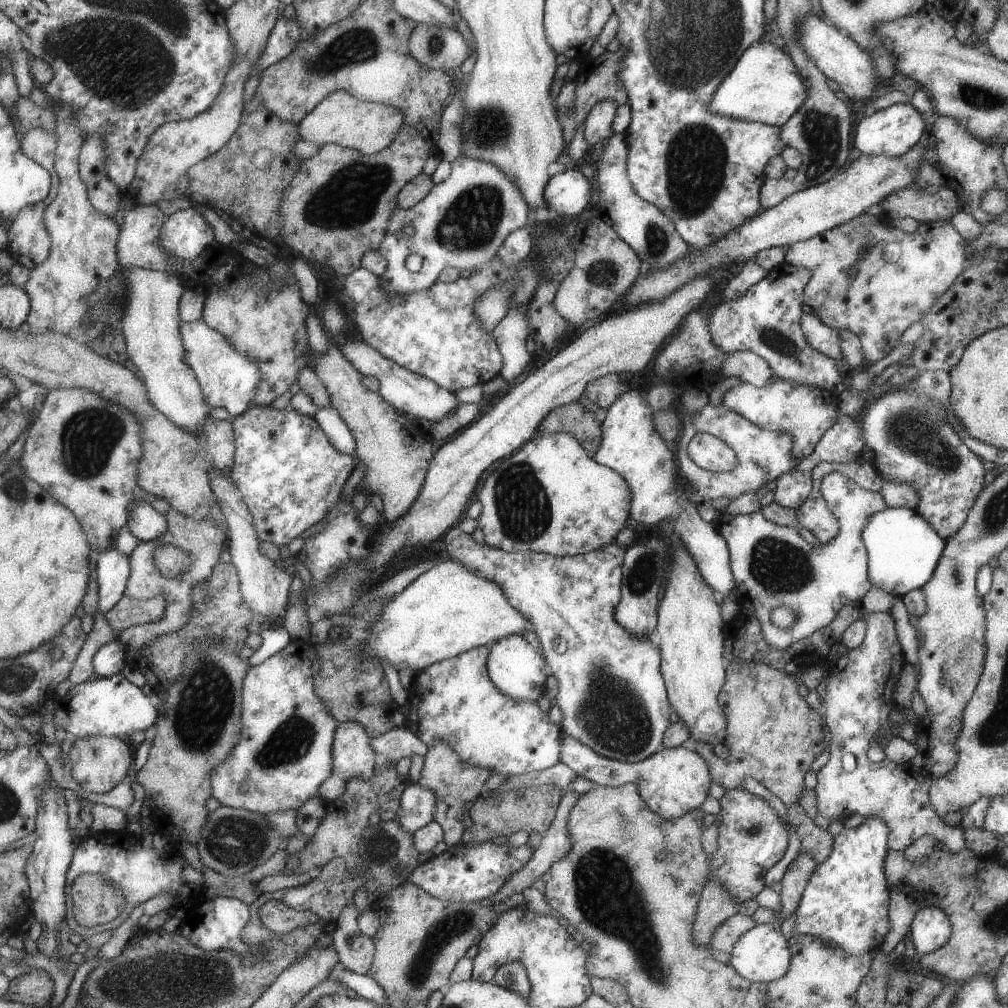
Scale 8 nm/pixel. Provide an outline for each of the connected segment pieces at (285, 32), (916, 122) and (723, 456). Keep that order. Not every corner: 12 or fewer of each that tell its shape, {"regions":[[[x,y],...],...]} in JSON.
{"regions":[[[277,18],[250,76],[285,58],[295,48],[300,24]],[[895,103],[865,114],[853,146],[900,157],[925,135],[921,113]],[[697,432],[689,459],[704,471],[737,471],[737,453],[720,438]]]}

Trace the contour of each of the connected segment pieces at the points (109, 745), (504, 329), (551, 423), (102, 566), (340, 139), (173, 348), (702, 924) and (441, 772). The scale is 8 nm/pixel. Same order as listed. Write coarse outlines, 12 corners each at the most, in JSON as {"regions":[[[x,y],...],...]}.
{"regions":[[[81,737],[70,775],[86,791],[108,793],[127,777],[123,737]],[[511,309],[492,328],[500,375],[512,385],[528,372],[525,309]],[[578,402],[558,406],[539,434],[567,433],[592,456],[602,437],[599,421]],[[115,545],[97,560],[99,603],[107,614],[128,589],[129,555]],[[337,89],[298,122],[300,138],[368,155],[396,137],[397,107]],[[123,269],[121,330],[149,402],[195,435],[211,408],[186,363],[184,287]],[[708,879],[696,906],[692,939],[707,945],[738,912],[730,894]],[[441,740],[428,746],[418,783],[435,793],[433,821],[460,842],[464,806],[491,773]]]}

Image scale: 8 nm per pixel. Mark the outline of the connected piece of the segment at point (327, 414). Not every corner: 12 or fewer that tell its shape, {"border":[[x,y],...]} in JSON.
{"border":[[321,407],[312,416],[328,441],[354,454],[353,435],[338,412]]}

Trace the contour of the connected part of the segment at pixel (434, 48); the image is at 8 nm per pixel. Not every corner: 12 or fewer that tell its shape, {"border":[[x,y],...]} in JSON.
{"border":[[419,23],[408,38],[428,69],[459,67],[471,54],[455,29]]}

